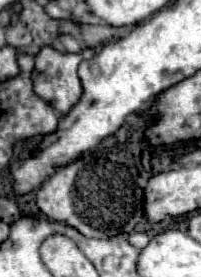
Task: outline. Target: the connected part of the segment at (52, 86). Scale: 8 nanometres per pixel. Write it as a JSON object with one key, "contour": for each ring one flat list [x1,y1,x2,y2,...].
{"contour":[[45,46,35,56,33,92,49,102,57,114,65,116,81,100,83,88,77,76,77,66,83,58,94,56,95,50,85,48,81,54,61,54]]}

